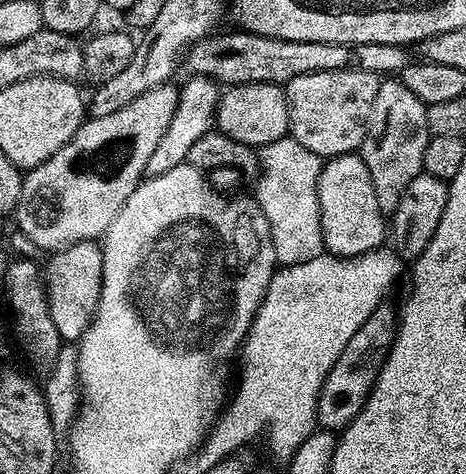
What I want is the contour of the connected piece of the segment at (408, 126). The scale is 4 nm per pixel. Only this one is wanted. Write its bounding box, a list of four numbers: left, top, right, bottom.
[360,78,431,214]

